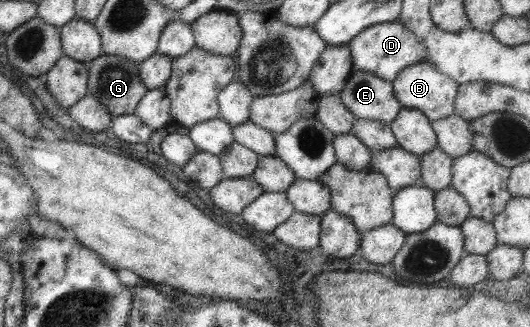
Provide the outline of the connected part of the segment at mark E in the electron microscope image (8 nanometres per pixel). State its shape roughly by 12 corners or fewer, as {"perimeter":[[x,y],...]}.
{"perimeter":[[353,71],[337,94],[355,119],[390,123],[392,82]]}

